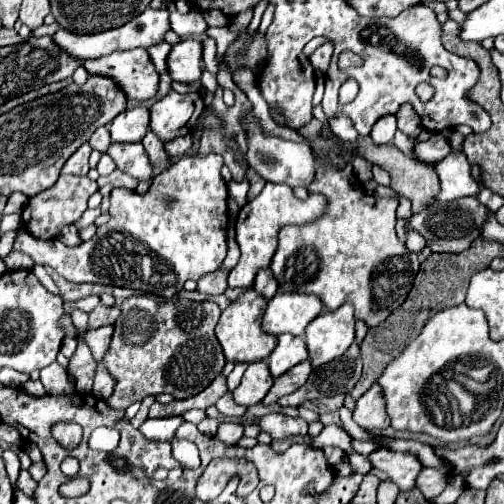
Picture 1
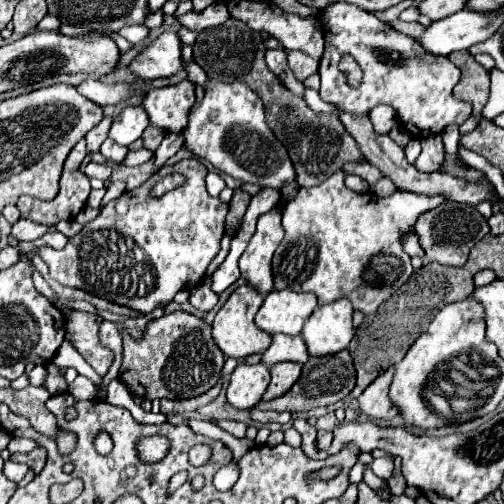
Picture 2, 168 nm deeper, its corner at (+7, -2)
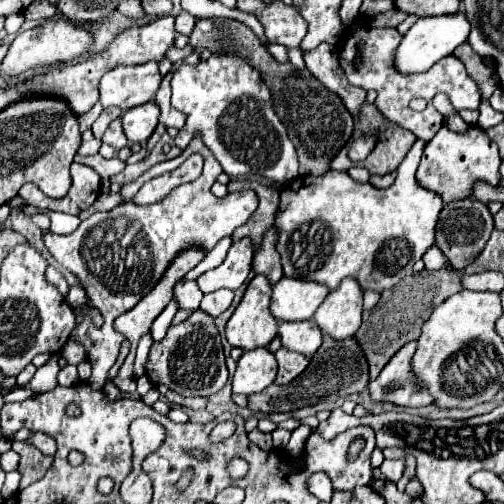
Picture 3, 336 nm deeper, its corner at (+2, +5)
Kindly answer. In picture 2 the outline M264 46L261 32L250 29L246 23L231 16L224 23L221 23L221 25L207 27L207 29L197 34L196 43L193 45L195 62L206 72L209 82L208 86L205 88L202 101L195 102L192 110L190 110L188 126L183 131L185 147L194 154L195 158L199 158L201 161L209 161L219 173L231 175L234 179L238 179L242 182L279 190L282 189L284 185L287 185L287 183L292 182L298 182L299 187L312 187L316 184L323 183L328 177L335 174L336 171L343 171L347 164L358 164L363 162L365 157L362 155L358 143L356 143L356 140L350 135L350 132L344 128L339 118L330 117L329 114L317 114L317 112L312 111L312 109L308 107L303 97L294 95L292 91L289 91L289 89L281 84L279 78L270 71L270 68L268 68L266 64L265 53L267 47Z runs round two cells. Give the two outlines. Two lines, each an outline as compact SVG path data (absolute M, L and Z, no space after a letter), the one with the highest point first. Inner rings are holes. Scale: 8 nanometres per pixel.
M235 17L224 23L207 27L197 34L193 53L195 62L206 72L209 81L223 83L241 82L250 87L263 101L265 121L282 145L296 170L299 187L312 187L323 183L336 171L343 171L347 164L358 164L365 160L358 143L344 128L339 118L312 111L306 100L285 88L279 78L270 71L265 61L267 47L264 47L261 32L254 31Z
M209 81L202 101L195 102L190 110L188 126L183 131L183 138L185 147L194 154L195 158L209 161L219 173L231 175L234 179L279 190L287 183L296 182L296 170L286 147L276 138L265 121L263 101L244 83Z

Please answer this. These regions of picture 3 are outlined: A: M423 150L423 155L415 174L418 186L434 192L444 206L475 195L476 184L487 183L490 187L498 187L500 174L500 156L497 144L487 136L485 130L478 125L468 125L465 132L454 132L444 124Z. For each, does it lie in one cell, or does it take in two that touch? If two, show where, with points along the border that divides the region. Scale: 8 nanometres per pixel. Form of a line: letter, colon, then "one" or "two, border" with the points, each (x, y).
A: one

